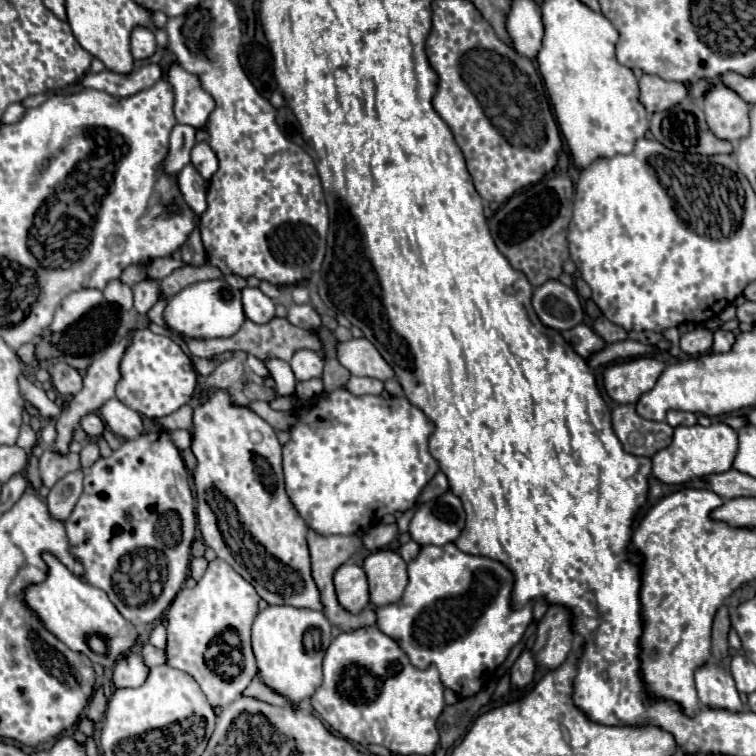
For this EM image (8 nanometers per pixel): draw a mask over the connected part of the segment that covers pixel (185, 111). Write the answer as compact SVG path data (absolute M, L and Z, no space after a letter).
M172 62L164 78L174 88L174 114L180 124L190 124L194 128L202 128L214 110L212 96L202 88L200 78L196 74L186 72L178 62Z

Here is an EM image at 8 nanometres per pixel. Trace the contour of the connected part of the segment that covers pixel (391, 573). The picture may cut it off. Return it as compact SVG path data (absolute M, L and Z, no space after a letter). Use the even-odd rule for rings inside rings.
M376 550L364 558L364 570L370 584L370 600L374 606L398 602L406 584L406 562L396 550Z

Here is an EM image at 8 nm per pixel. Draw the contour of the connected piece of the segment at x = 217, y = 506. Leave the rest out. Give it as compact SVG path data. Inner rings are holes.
M218 390L210 394L206 404L194 406L192 426L192 452L196 454L198 466L194 470L196 484L196 514L198 526L218 558L226 560L242 578L246 578L268 604L288 604L294 608L324 610L320 602L318 586L310 572L310 556L306 544L306 522L290 502L284 488L282 452L274 428L264 422L258 414L248 408L234 408L230 394Z

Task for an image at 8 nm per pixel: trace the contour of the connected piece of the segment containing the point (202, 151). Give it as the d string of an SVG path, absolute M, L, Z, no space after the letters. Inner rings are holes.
M198 142L198 144L192 148L190 162L198 168L198 172L200 172L206 180L210 180L210 176L218 170L218 158L214 156L214 150L208 146L208 142Z

